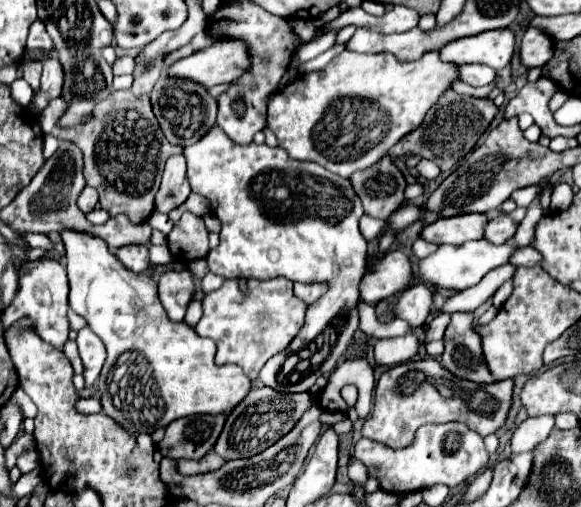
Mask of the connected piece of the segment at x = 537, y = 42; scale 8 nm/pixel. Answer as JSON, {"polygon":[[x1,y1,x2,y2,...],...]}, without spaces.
{"polygon":[[528,27,522,43,520,43,520,63,526,69,542,67,552,57,552,39,544,35,544,31,536,31,536,27]]}

